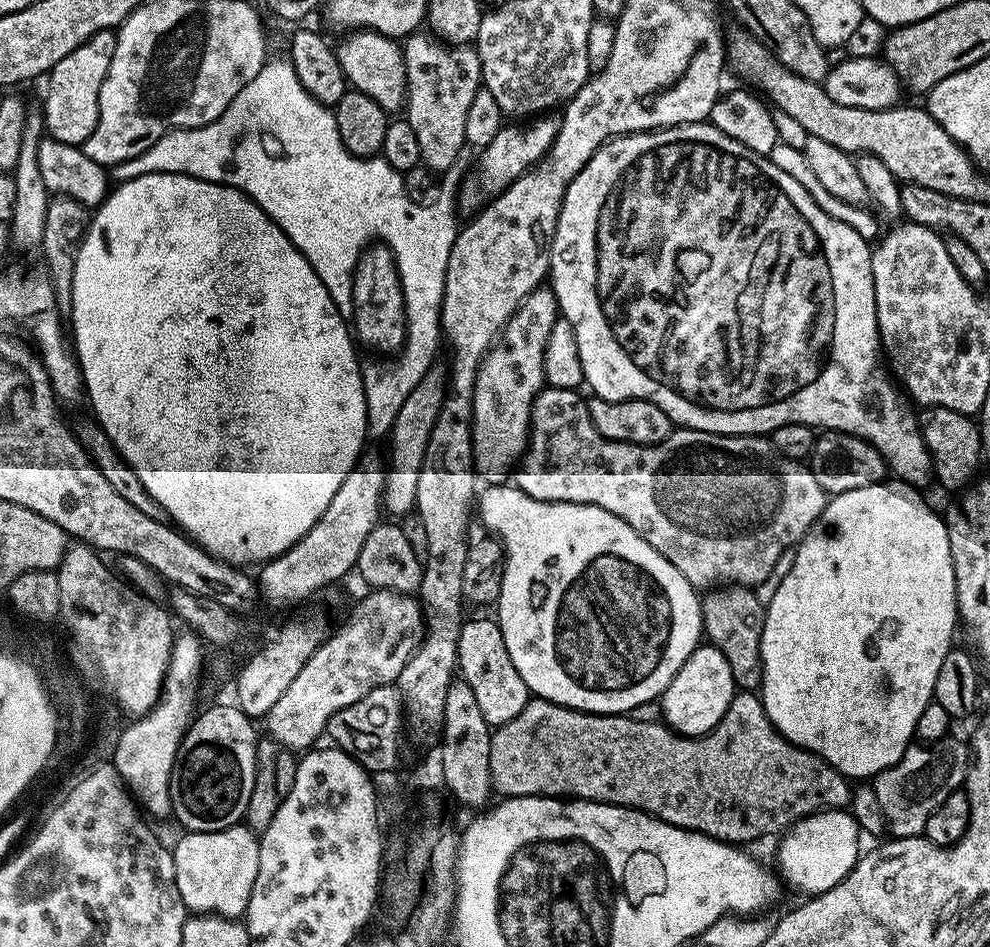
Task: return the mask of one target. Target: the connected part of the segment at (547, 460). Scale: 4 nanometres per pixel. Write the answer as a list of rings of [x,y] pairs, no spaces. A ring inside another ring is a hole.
[[[571,388],[540,389],[536,400],[532,404],[532,430],[528,434],[528,446],[514,472],[514,484],[535,500],[545,500],[555,504],[589,504],[598,506],[626,522],[638,535],[646,538],[662,558],[666,558],[677,568],[697,590],[712,590],[717,586],[739,586],[741,588],[755,589],[756,585],[766,582],[778,562],[789,550],[795,549],[796,545],[804,539],[812,527],[816,525],[824,507],[828,505],[829,493],[822,490],[818,484],[818,478],[814,478],[811,467],[799,460],[791,460],[777,450],[771,439],[763,435],[758,436],[719,436],[713,432],[699,432],[693,428],[677,427],[662,442],[657,444],[627,444],[617,440],[606,440],[598,434],[594,422],[588,413],[588,400],[580,397],[579,391]]]

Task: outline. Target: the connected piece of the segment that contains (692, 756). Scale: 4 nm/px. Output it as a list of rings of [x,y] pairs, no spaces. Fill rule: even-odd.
[[[737,691],[726,710],[726,714],[718,722],[718,726],[711,728],[704,736],[681,736],[679,732],[673,732],[663,722],[655,724],[652,720],[635,720],[636,718],[632,714],[601,716],[599,712],[579,712],[576,708],[567,708],[549,700],[529,699],[522,714],[518,714],[518,718],[499,725],[493,731],[490,742],[490,778],[493,789],[504,798],[509,796],[555,796],[574,800],[597,800],[599,804],[617,804],[623,808],[635,808],[637,812],[647,812],[649,816],[654,816],[657,820],[667,824],[673,824],[691,832],[701,832],[704,836],[737,846],[747,845],[747,840],[760,840],[764,835],[777,835],[776,837],[779,837],[788,832],[793,824],[814,815],[816,812],[824,812],[828,809],[844,810],[849,807],[852,799],[852,788],[849,781],[837,772],[834,765],[827,764],[821,756],[815,756],[812,752],[807,752],[805,748],[791,744],[786,737],[781,736],[780,731],[770,722],[764,709],[764,703],[761,702],[756,692]]]

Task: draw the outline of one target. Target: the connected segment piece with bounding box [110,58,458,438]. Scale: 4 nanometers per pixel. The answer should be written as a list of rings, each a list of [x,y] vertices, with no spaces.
[[[272,58],[265,62],[262,70],[254,74],[249,84],[242,86],[238,98],[234,98],[234,102],[230,102],[228,109],[214,122],[201,128],[176,128],[162,134],[162,138],[158,138],[158,142],[142,154],[110,168],[111,179],[116,182],[163,172],[225,184],[246,193],[284,231],[290,242],[294,242],[310,266],[314,266],[318,278],[322,278],[326,290],[330,290],[334,306],[338,306],[345,318],[352,315],[352,275],[361,252],[379,240],[387,244],[400,268],[408,329],[404,335],[404,347],[395,358],[372,358],[362,368],[368,436],[387,437],[394,426],[394,418],[398,418],[406,403],[406,397],[412,393],[414,386],[418,386],[418,382],[422,382],[422,378],[426,378],[434,366],[435,360],[432,359],[440,344],[442,348],[440,311],[446,286],[446,262],[450,262],[450,246],[454,246],[458,231],[457,205],[453,201],[452,205],[448,198],[442,198],[434,202],[434,206],[418,206],[418,202],[410,202],[410,194],[406,194],[404,173],[394,170],[394,166],[390,166],[383,156],[350,154],[350,150],[342,146],[335,111],[306,94],[288,58]]]

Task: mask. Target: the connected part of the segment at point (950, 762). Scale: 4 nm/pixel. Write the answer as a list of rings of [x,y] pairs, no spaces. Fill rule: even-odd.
[[[945,738],[933,743],[931,747],[920,742],[913,742],[902,754],[894,766],[875,777],[874,787],[882,814],[886,814],[888,832],[893,837],[924,836],[926,818],[950,798],[950,794],[961,791],[968,779],[970,767],[970,748],[960,740]],[[932,748],[932,749],[928,749]]]

